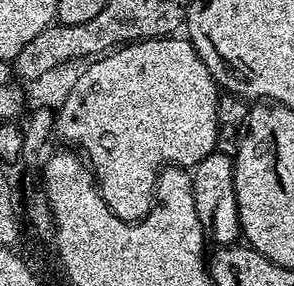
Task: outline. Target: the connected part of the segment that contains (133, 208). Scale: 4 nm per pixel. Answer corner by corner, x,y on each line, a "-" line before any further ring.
178,38
139,40
97,57
85,65
87,68
79,74
62,105
56,108
57,139
62,139
66,143
63,145
71,149
80,150
98,181
104,202
121,220
137,222
149,214
154,203
154,182
161,169
167,165
193,169
218,147
220,89
189,39
174,39

